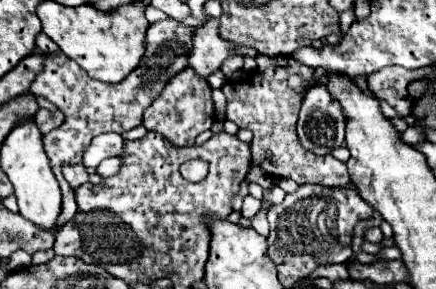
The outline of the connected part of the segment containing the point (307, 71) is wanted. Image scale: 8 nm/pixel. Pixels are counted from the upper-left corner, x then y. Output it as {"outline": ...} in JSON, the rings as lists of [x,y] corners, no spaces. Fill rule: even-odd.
{"outline":[[[258,54],[256,62],[258,68],[254,70],[254,78],[244,80],[228,80],[222,86],[222,92],[228,98],[228,110],[226,118],[232,120],[238,128],[252,130],[252,164],[260,168],[266,176],[272,180],[290,178],[298,184],[320,184],[328,188],[344,188],[352,184],[348,168],[344,162],[336,160],[332,154],[316,156],[308,150],[304,150],[296,136],[296,122],[298,122],[298,110],[302,106],[302,98],[306,90],[312,86],[314,70],[310,66],[304,66],[302,62],[296,62],[294,58],[286,58],[288,66],[278,66],[274,58]]]}

